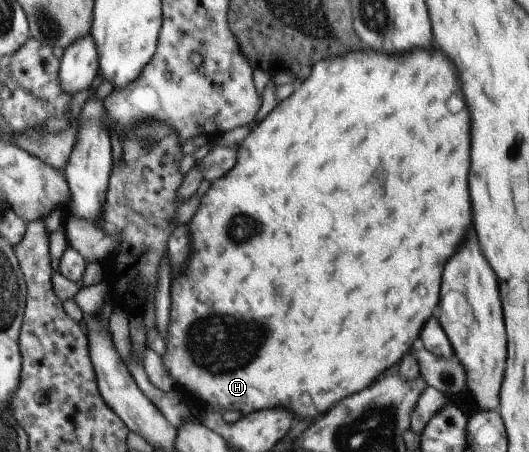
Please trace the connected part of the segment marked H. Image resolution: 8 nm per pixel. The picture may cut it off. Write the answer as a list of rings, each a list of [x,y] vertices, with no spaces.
[[[419,48],[419,50],[411,50],[411,52],[403,52],[403,54],[383,54],[383,52],[371,52],[371,50],[369,50],[369,52],[367,52],[367,50],[365,50],[365,49],[357,49],[357,50],[354,50],[354,51],[347,51],[347,52],[346,52],[346,53],[343,53],[343,54],[342,54],[342,55],[335,55],[335,56],[334,56],[334,57],[331,57],[331,58],[326,58],[326,59],[323,59],[323,60],[320,60],[320,61],[317,61],[317,62],[316,62],[316,63],[315,63],[315,64],[314,64],[314,65],[313,65],[313,66],[312,66],[312,68],[311,68],[311,70],[310,70],[310,71],[309,71],[309,74],[308,74],[308,77],[307,77],[307,78],[304,78],[304,79],[303,79],[303,82],[300,82],[300,83],[298,83],[298,84],[296,84],[296,85],[295,85],[295,89],[294,89],[294,91],[293,91],[293,92],[292,92],[292,93],[291,93],[291,95],[290,95],[290,96],[288,96],[288,97],[287,97],[287,98],[286,98],[286,99],[284,99],[284,100],[282,100],[282,101],[279,101],[279,102],[278,102],[278,103],[277,103],[277,104],[276,104],[276,106],[275,106],[275,107],[274,107],[274,108],[273,108],[273,109],[272,109],[272,110],[271,110],[271,111],[270,111],[270,112],[269,112],[269,113],[268,113],[268,114],[267,114],[267,115],[266,115],[266,116],[265,116],[265,117],[264,117],[264,118],[263,118],[263,120],[262,120],[262,121],[261,121],[261,122],[259,122],[259,124],[257,124],[257,127],[255,127],[255,128],[253,128],[253,130],[251,130],[251,132],[249,132],[249,134],[248,134],[248,136],[247,136],[247,137],[245,137],[245,138],[244,138],[244,139],[243,139],[243,140],[242,140],[242,142],[241,142],[241,143],[240,143],[240,144],[238,144],[238,145],[237,145],[237,146],[236,146],[236,161],[235,161],[235,164],[234,164],[234,167],[233,167],[233,168],[231,168],[231,170],[230,170],[230,171],[229,171],[229,172],[228,172],[228,173],[227,173],[227,174],[226,174],[226,175],[223,175],[223,176],[222,176],[222,177],[219,177],[219,178],[218,178],[218,179],[213,179],[213,180],[212,180],[212,181],[211,181],[211,182],[210,182],[210,184],[211,184],[211,186],[210,186],[210,187],[209,187],[209,188],[208,188],[208,189],[207,189],[207,190],[206,190],[206,192],[204,192],[204,193],[203,193],[203,194],[202,194],[202,197],[201,197],[201,198],[200,198],[200,203],[199,203],[199,206],[198,206],[198,209],[197,209],[197,211],[196,211],[196,212],[195,212],[195,213],[194,213],[194,215],[193,215],[193,216],[192,216],[192,218],[191,218],[191,220],[190,220],[190,221],[189,221],[189,222],[188,222],[188,223],[187,223],[187,226],[188,226],[188,233],[189,233],[189,234],[190,234],[190,249],[191,249],[191,250],[192,250],[192,251],[191,251],[191,252],[190,252],[190,257],[189,257],[189,258],[188,258],[188,262],[187,262],[187,263],[186,263],[186,266],[185,266],[185,267],[184,267],[184,270],[183,270],[183,271],[182,271],[182,272],[181,272],[181,273],[179,273],[179,274],[178,274],[178,275],[176,275],[176,276],[175,276],[175,277],[173,277],[173,278],[171,278],[171,284],[170,284],[170,309],[169,309],[169,314],[168,314],[168,315],[169,315],[169,318],[168,318],[168,325],[167,325],[167,328],[166,328],[166,329],[167,329],[167,332],[168,332],[168,339],[167,339],[167,340],[166,340],[166,341],[164,341],[164,343],[165,343],[165,346],[166,346],[166,347],[165,347],[165,348],[166,348],[166,354],[165,354],[165,357],[164,357],[164,358],[162,358],[162,363],[163,363],[163,364],[164,364],[164,367],[165,367],[165,368],[166,368],[166,369],[167,369],[167,372],[168,372],[168,373],[169,373],[169,374],[170,374],[170,375],[171,375],[171,376],[172,376],[172,377],[173,377],[173,378],[174,378],[174,380],[175,380],[175,385],[176,385],[176,389],[178,389],[178,391],[181,391],[181,392],[182,392],[182,393],[188,393],[188,394],[189,394],[189,395],[190,395],[190,394],[191,394],[191,395],[193,395],[193,396],[194,396],[194,397],[197,397],[197,398],[201,398],[201,399],[197,399],[197,400],[198,400],[198,402],[197,402],[197,403],[200,403],[200,402],[199,402],[199,400],[205,400],[205,402],[207,402],[207,404],[211,404],[211,406],[218,406],[218,407],[219,407],[219,408],[222,408],[222,410],[224,410],[224,411],[226,411],[226,410],[229,410],[229,409],[233,409],[233,410],[234,410],[234,411],[235,411],[235,410],[237,410],[237,411],[238,411],[238,412],[241,412],[241,414],[243,414],[243,415],[245,415],[245,414],[247,414],[247,412],[253,412],[253,410],[265,410],[265,408],[277,408],[277,406],[283,406],[283,408],[289,408],[289,410],[291,410],[291,412],[293,412],[293,414],[295,414],[295,416],[303,416],[303,418],[315,418],[315,416],[319,416],[319,414],[323,414],[323,412],[325,412],[325,410],[329,410],[329,408],[331,408],[331,406],[333,406],[333,404],[335,404],[335,402],[337,402],[337,400],[341,400],[341,398],[345,398],[345,396],[349,396],[349,394],[353,394],[353,392],[357,392],[357,390],[361,390],[361,388],[365,388],[365,386],[369,386],[369,384],[371,384],[371,382],[373,382],[373,380],[375,380],[375,378],[377,378],[377,376],[379,376],[379,374],[381,374],[381,372],[383,372],[383,370],[387,370],[387,368],[389,368],[389,366],[393,366],[393,364],[395,364],[395,362],[399,362],[399,358],[401,358],[401,356],[403,356],[403,354],[407,354],[407,352],[409,352],[409,346],[411,346],[411,344],[413,344],[413,340],[415,340],[415,338],[417,338],[417,336],[419,336],[419,330],[421,330],[421,326],[423,326],[423,324],[425,324],[425,320],[427,320],[427,318],[429,318],[429,316],[431,316],[431,314],[433,314],[433,308],[435,308],[435,306],[437,306],[437,298],[439,298],[439,296],[437,296],[437,292],[439,292],[439,274],[441,274],[441,270],[443,270],[443,264],[445,264],[445,262],[447,262],[447,260],[449,260],[449,258],[451,258],[451,254],[455,254],[455,250],[457,250],[457,248],[459,248],[459,244],[461,244],[461,240],[463,240],[463,238],[465,238],[465,234],[467,234],[467,230],[469,230],[469,226],[471,226],[471,206],[469,206],[469,196],[467,196],[467,166],[469,166],[469,114],[467,114],[467,108],[465,108],[465,102],[463,102],[463,92],[461,92],[461,86],[459,86],[459,78],[457,78],[457,72],[455,72],[455,66],[453,66],[453,68],[451,68],[451,62],[449,62],[449,60],[447,60],[447,58],[445,58],[445,56],[443,56],[443,54],[441,54],[441,52],[439,52],[439,50],[433,50],[433,48],[429,48],[429,50],[427,50],[427,48]]]

